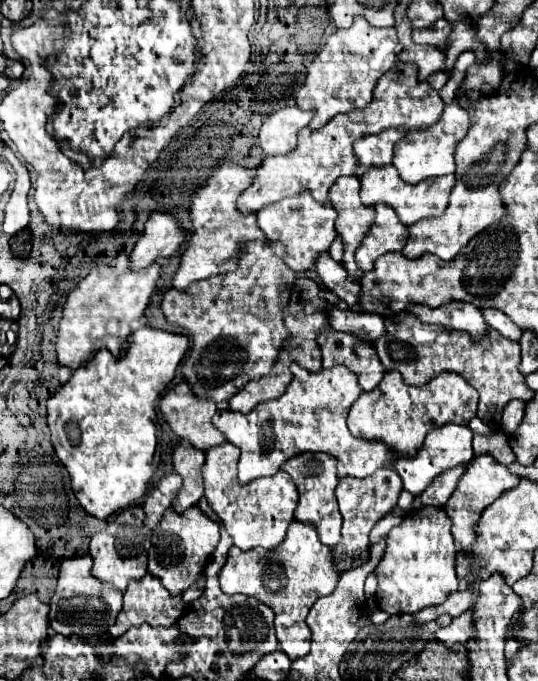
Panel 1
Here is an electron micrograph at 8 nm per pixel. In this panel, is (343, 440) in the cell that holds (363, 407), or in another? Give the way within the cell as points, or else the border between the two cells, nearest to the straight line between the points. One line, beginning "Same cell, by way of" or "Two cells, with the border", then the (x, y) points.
Two cells, with the border (365, 391), (351, 405), (347, 417), (348, 428), (356, 438), (386, 444), (394, 460)

